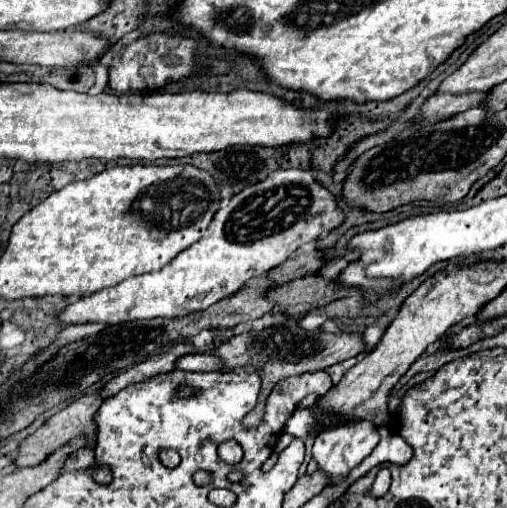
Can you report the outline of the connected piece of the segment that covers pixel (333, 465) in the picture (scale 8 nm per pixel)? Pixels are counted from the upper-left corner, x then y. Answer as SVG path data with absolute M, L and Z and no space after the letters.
M357 420L339 428L329 428L319 432L313 444L313 458L319 462L319 468L329 474L331 484L337 484L343 478L347 478L349 470L355 468L363 458L367 458L377 444L379 444L377 426L371 420Z

